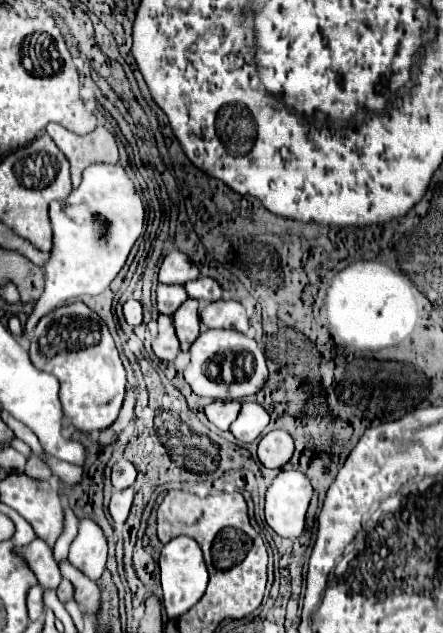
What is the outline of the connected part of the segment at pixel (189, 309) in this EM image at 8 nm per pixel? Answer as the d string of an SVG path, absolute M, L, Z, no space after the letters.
M188 298L174 316L174 326L176 326L176 336L180 338L182 352L190 350L190 346L196 342L200 334L200 302Z

